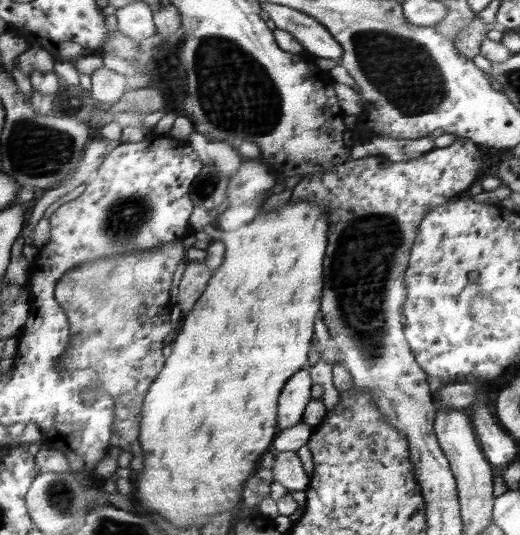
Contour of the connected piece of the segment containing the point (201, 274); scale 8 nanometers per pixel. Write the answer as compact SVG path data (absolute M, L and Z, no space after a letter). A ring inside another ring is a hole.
M187 262L187 269L178 287L177 307L181 316L191 311L199 299L201 291L205 291L207 281L211 279L211 271L203 265L203 262Z

